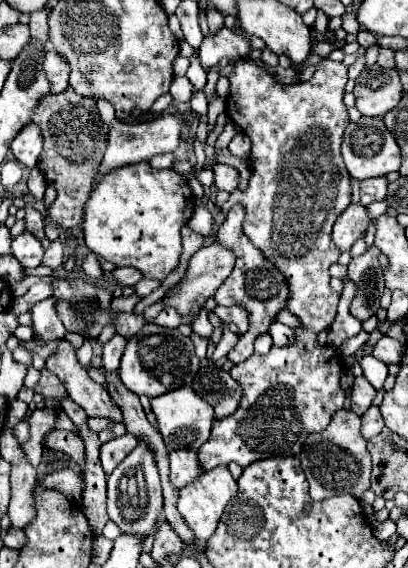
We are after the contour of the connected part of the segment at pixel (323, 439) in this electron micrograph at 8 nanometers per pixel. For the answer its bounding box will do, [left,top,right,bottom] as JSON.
[300,409,372,501]

